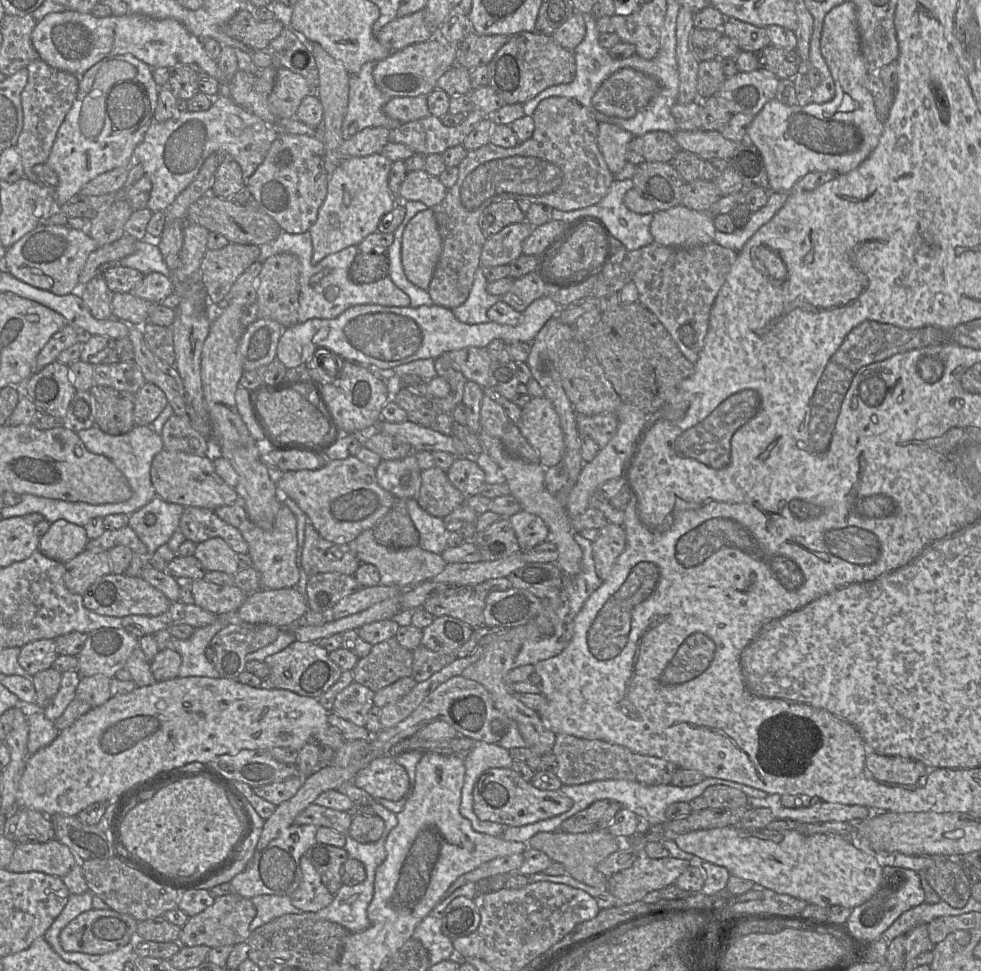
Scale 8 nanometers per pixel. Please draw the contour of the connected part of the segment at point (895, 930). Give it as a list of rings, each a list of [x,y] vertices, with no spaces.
[[[947,902],[929,904],[922,903],[901,914],[883,933],[883,937],[890,943],[900,935],[906,935],[911,929],[920,924],[929,924],[940,916],[957,916],[963,914],[963,908],[953,908]]]

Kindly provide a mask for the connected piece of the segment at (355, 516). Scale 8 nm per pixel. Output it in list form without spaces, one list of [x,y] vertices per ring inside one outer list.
[[[356,456],[328,460],[324,466],[315,470],[274,474],[281,495],[296,502],[324,539],[337,544],[351,544],[362,532],[372,529],[390,510],[396,498],[378,484],[376,469]]]

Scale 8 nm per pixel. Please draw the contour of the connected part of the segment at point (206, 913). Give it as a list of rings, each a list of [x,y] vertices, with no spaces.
[[[237,893],[219,896],[212,905],[188,919],[181,927],[178,942],[182,946],[206,945],[211,948],[246,942],[251,933],[249,926],[255,915],[256,908],[250,898]]]

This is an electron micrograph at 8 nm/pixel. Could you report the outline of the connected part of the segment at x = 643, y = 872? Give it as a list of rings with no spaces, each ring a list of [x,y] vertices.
[[[640,852],[632,866],[607,877],[607,890],[623,904],[642,901],[649,892],[674,884],[689,866],[684,859],[654,859]]]

